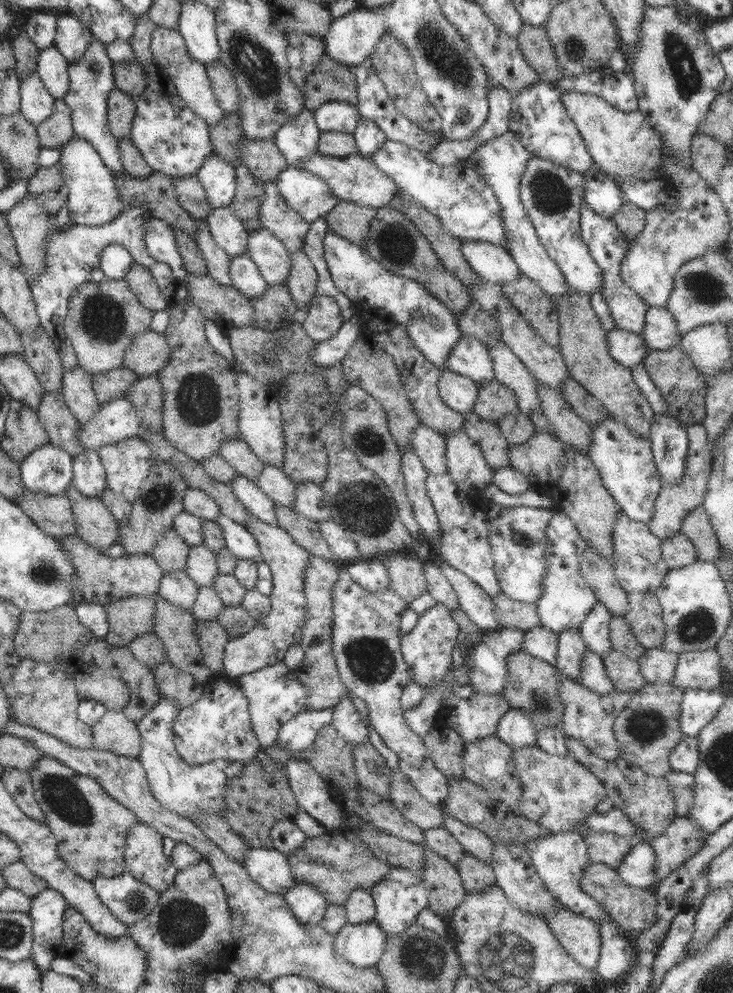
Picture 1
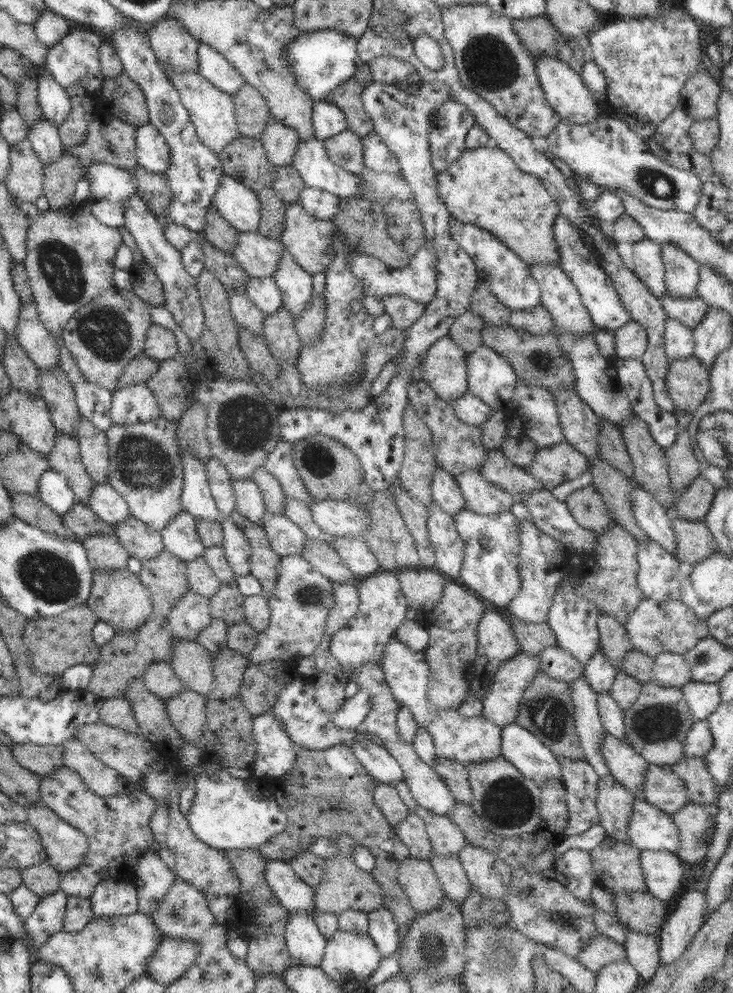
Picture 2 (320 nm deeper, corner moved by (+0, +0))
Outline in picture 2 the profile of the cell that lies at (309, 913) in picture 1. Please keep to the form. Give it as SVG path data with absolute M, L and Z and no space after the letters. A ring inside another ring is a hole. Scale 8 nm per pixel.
M316 911L290 914L285 939L293 964L320 967L328 940L318 930Z

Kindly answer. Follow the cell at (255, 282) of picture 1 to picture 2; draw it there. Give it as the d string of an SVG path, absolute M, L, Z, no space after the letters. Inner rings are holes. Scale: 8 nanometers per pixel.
M272 277L250 278L245 293L256 305L256 308L259 308L265 315L274 314L279 308L283 307L280 289L278 289Z

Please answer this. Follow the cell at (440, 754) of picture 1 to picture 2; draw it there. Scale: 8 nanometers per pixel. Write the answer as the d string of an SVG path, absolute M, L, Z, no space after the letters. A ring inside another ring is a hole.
M436 757L433 769L442 777L456 802L471 804L473 796L467 768L450 759Z

